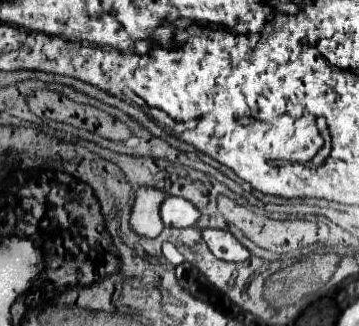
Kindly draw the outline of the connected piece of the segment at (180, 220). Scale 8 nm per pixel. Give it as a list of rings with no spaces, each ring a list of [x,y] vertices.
[[[169,197],[161,205],[161,219],[167,227],[191,227],[201,219],[201,211],[183,197]]]

